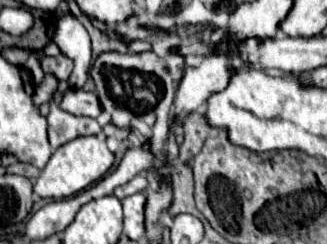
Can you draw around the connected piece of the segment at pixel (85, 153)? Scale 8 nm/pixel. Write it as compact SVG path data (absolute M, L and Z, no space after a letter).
M102 135L76 137L52 153L50 161L40 171L40 177L36 179L34 191L46 199L66 199L90 187L98 179L102 179L112 165L114 165L114 153L108 149L106 139Z

